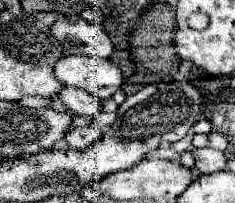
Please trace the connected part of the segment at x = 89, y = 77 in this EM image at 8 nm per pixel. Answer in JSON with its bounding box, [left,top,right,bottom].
[54,56,122,100]

